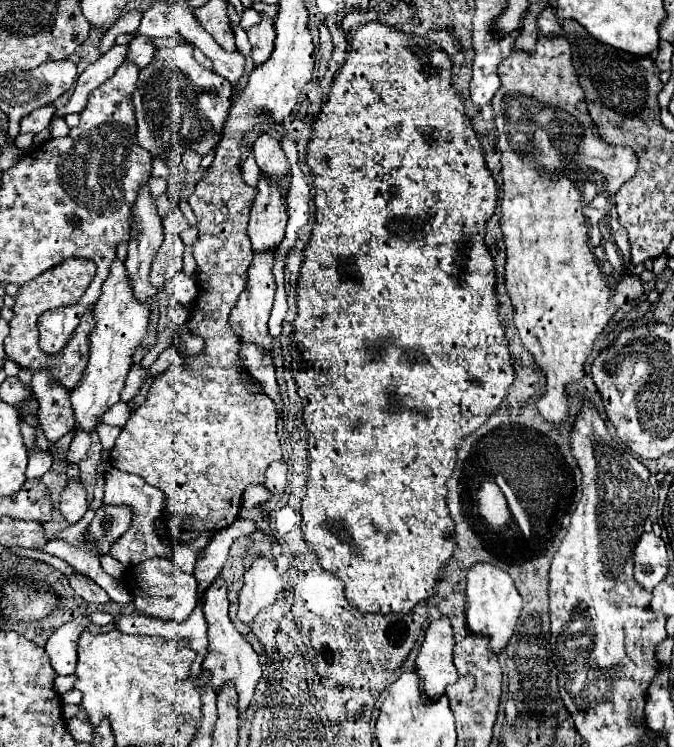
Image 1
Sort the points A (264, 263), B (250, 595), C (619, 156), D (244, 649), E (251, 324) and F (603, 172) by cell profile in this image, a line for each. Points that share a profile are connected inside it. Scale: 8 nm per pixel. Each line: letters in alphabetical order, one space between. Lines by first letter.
A E
B
C F
D

